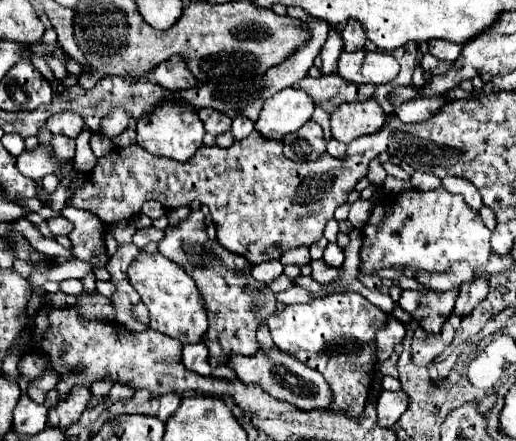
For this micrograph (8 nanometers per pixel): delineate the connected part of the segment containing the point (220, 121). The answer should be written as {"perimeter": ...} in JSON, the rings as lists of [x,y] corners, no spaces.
{"perimeter":[[[200,109],[198,115],[200,115],[200,119],[202,119],[202,123],[204,123],[204,127],[206,127],[206,131],[208,131],[210,135],[216,137],[216,135],[220,135],[220,133],[230,131],[232,119],[230,119],[228,115],[224,115],[224,113],[216,111],[216,109]]]}

